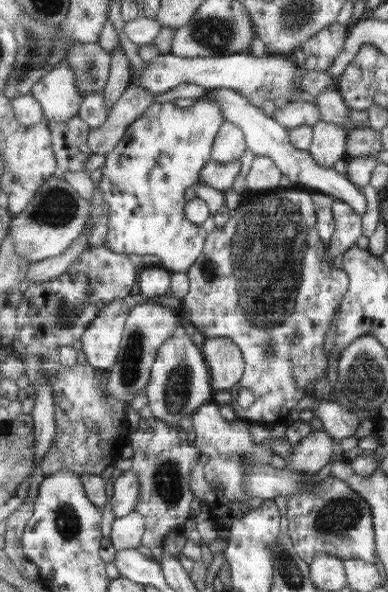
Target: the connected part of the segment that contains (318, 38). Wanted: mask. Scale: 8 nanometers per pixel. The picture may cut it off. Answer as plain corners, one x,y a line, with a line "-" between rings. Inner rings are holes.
332,24
303,43
291,56
300,67
328,72
345,52
351,28
350,25

